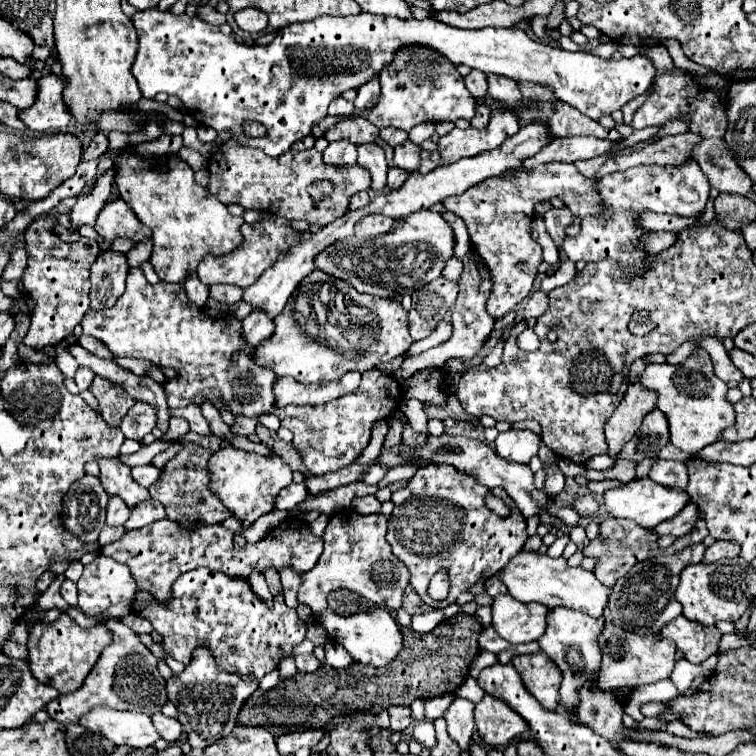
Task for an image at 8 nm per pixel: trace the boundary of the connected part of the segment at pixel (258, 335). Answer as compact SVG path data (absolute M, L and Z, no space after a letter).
M251 312L245 320L243 320L243 332L241 332L241 340L245 342L247 348L255 350L261 342L265 342L273 332L273 320L265 320L265 316L261 316L261 312Z

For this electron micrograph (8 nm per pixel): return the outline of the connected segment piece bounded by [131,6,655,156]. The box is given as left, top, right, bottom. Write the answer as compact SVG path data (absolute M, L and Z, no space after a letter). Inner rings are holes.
M139 10L131 16L137 38L139 52L131 68L133 76L139 82L139 88L145 98L155 98L155 94L165 92L177 96L185 110L205 126L221 130L231 130L233 138L245 146L261 148L267 156L281 156L287 152L295 140L301 140L311 132L311 126L327 116L327 106L331 100L341 96L347 88L359 88L367 80L375 78L385 64L393 58L393 52L407 44L423 44L445 54L453 64L465 64L469 68L481 70L485 74L507 76L515 82L535 82L549 88L559 100L571 104L581 114L599 120L601 116L621 110L629 100L643 94L653 78L655 66L645 56L633 58L601 58L589 52L567 52L563 48L551 48L541 42L531 40L525 32L513 28L483 28L483 30L461 30L447 24L441 24L433 18L429 20L399 20L393 16L379 14L357 14L357 16L319 16L309 22L289 24L285 32L279 32L275 40L267 46L247 46L235 42L231 36L221 34L219 26L211 26L201 18L189 18L183 14L173 14L171 10ZM245 120L261 122L267 128L263 138L251 138L243 130Z

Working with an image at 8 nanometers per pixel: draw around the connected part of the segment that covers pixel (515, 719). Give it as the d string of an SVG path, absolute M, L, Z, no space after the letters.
M485 694L475 704L475 726L479 738L491 746L507 746L511 740L519 738L529 726L507 702Z

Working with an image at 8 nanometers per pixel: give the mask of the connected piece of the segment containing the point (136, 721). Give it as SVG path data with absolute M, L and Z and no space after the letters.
M95 708L85 714L81 726L109 738L117 746L145 748L159 740L159 734L147 714L141 712L117 712L111 708Z

